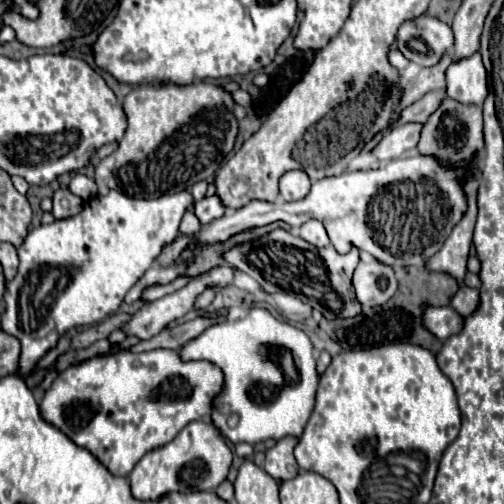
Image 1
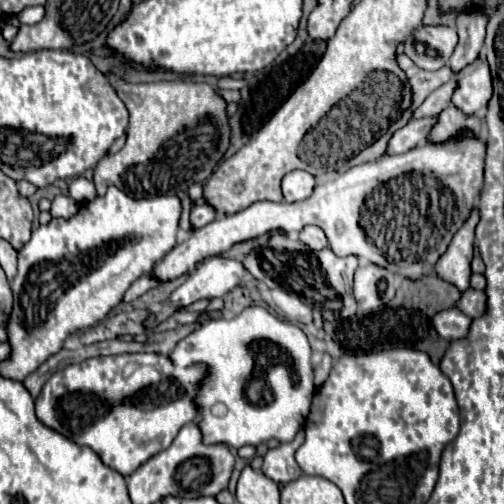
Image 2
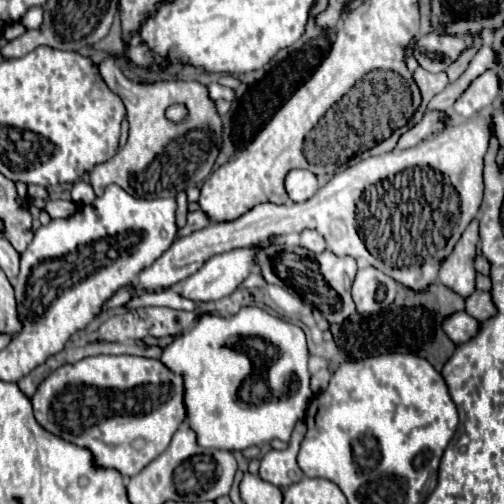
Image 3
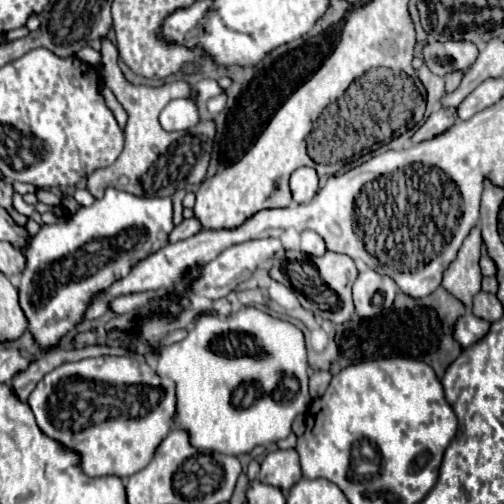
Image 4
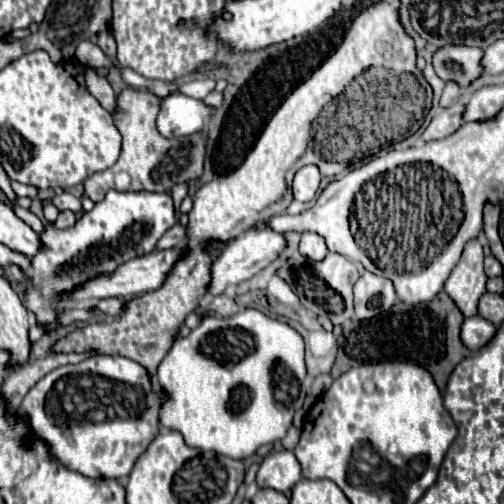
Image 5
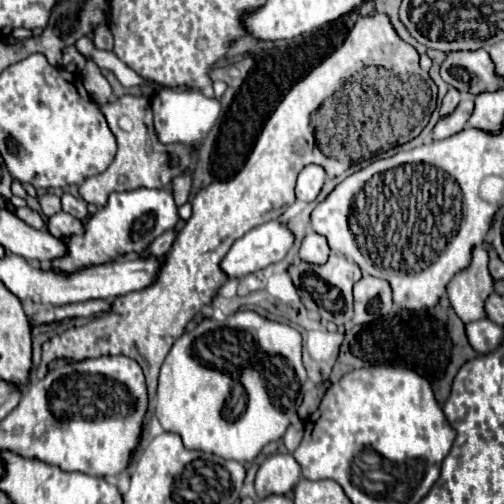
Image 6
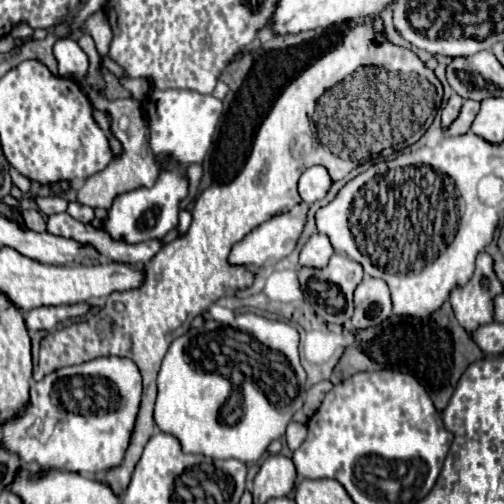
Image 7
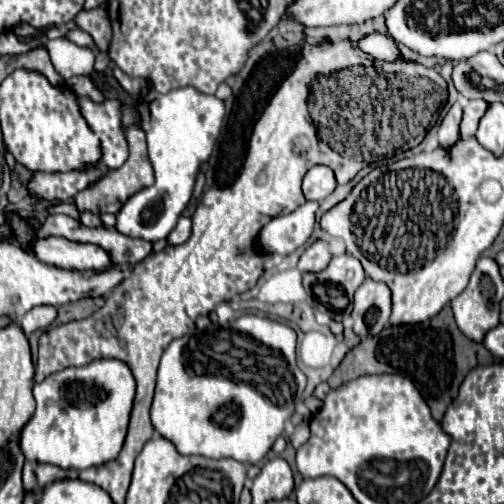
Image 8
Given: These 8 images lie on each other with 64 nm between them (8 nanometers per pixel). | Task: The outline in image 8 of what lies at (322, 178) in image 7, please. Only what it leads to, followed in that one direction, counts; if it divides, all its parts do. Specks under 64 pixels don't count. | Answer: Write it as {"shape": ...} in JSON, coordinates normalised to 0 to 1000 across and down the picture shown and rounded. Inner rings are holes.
{"shape":[[[623,329],[599,357],[599,381],[607,397],[643,397],[667,373],[663,341],[651,329]]]}

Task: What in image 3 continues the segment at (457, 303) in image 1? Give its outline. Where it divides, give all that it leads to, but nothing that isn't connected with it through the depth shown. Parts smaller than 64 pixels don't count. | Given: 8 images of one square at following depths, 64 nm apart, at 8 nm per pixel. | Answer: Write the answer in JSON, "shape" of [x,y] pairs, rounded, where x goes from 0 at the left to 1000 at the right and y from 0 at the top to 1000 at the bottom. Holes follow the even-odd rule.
{"shape":[[[940,575],[929,591],[925,591],[925,607],[921,619],[929,619],[937,631],[944,635],[964,635],[968,627],[980,627],[984,611],[976,603],[972,579],[956,579],[956,575]]]}

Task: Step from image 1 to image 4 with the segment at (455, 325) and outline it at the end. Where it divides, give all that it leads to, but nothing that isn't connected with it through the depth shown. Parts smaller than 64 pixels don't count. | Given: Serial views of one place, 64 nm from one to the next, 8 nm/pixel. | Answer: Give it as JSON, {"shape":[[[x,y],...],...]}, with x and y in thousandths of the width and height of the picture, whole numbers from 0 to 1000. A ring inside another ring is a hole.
{"shape":[[[925,619],[921,627],[909,631],[909,639],[901,647],[901,675],[913,679],[917,690],[929,690],[944,675],[952,675],[952,667],[960,667],[960,659],[968,659],[968,639]]]}

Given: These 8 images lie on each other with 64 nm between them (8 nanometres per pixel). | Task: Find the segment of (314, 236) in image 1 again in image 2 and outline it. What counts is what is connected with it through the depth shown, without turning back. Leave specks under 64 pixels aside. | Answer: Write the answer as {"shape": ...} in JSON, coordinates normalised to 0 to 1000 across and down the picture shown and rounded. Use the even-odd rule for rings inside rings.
{"shape":[[[603,448],[603,456],[595,460],[595,480],[615,488],[619,496],[639,496],[651,488],[651,472],[631,448]]]}

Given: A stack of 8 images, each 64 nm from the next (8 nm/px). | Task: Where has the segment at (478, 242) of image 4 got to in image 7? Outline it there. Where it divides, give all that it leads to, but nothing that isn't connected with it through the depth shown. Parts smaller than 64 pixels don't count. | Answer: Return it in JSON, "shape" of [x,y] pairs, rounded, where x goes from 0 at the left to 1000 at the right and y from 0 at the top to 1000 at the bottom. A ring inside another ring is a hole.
{"shape":[[[964,500],[944,508],[940,548],[893,579],[893,603],[905,623],[905,635],[937,659],[952,643],[980,635],[976,595],[996,579],[996,560],[976,536],[976,512]]]}

